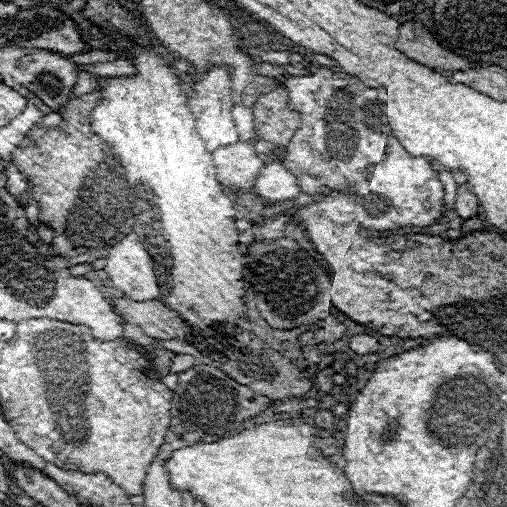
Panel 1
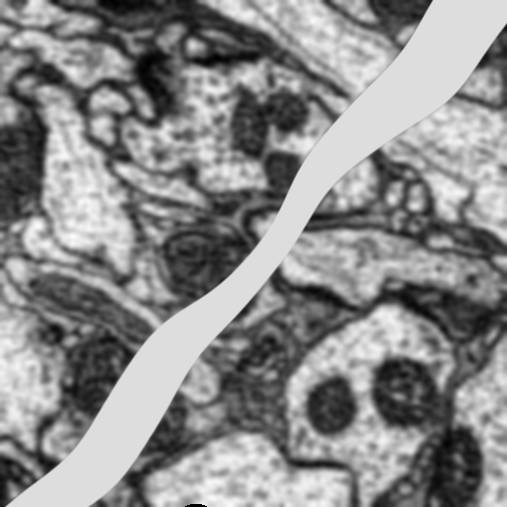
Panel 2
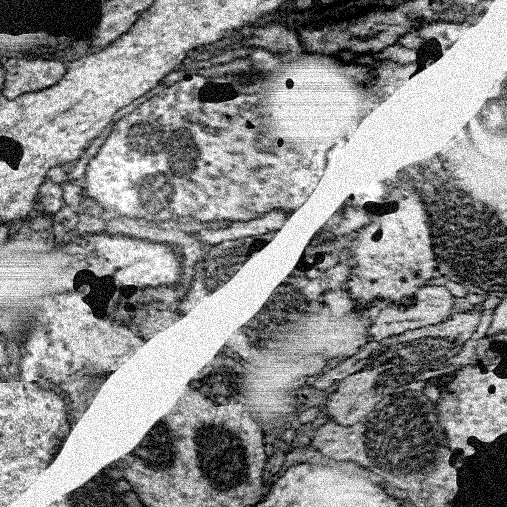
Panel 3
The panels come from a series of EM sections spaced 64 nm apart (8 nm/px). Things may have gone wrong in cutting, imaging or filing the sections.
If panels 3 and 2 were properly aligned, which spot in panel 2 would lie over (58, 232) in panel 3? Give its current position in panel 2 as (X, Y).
(411, 232)

